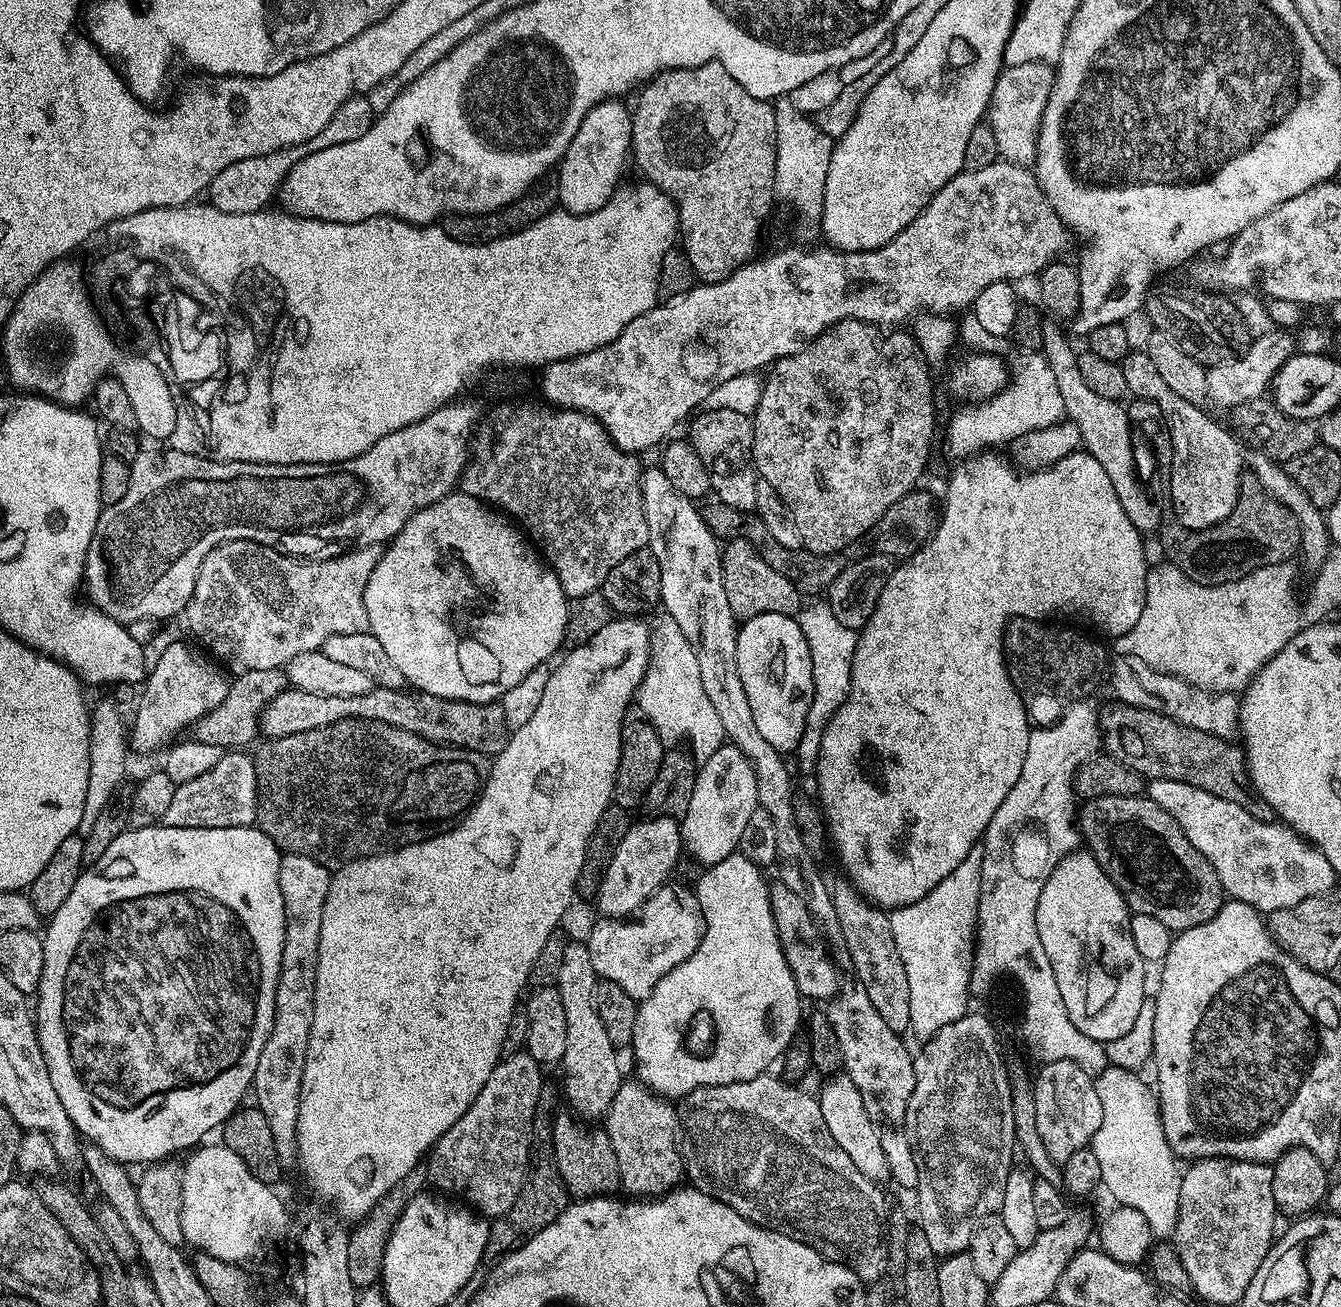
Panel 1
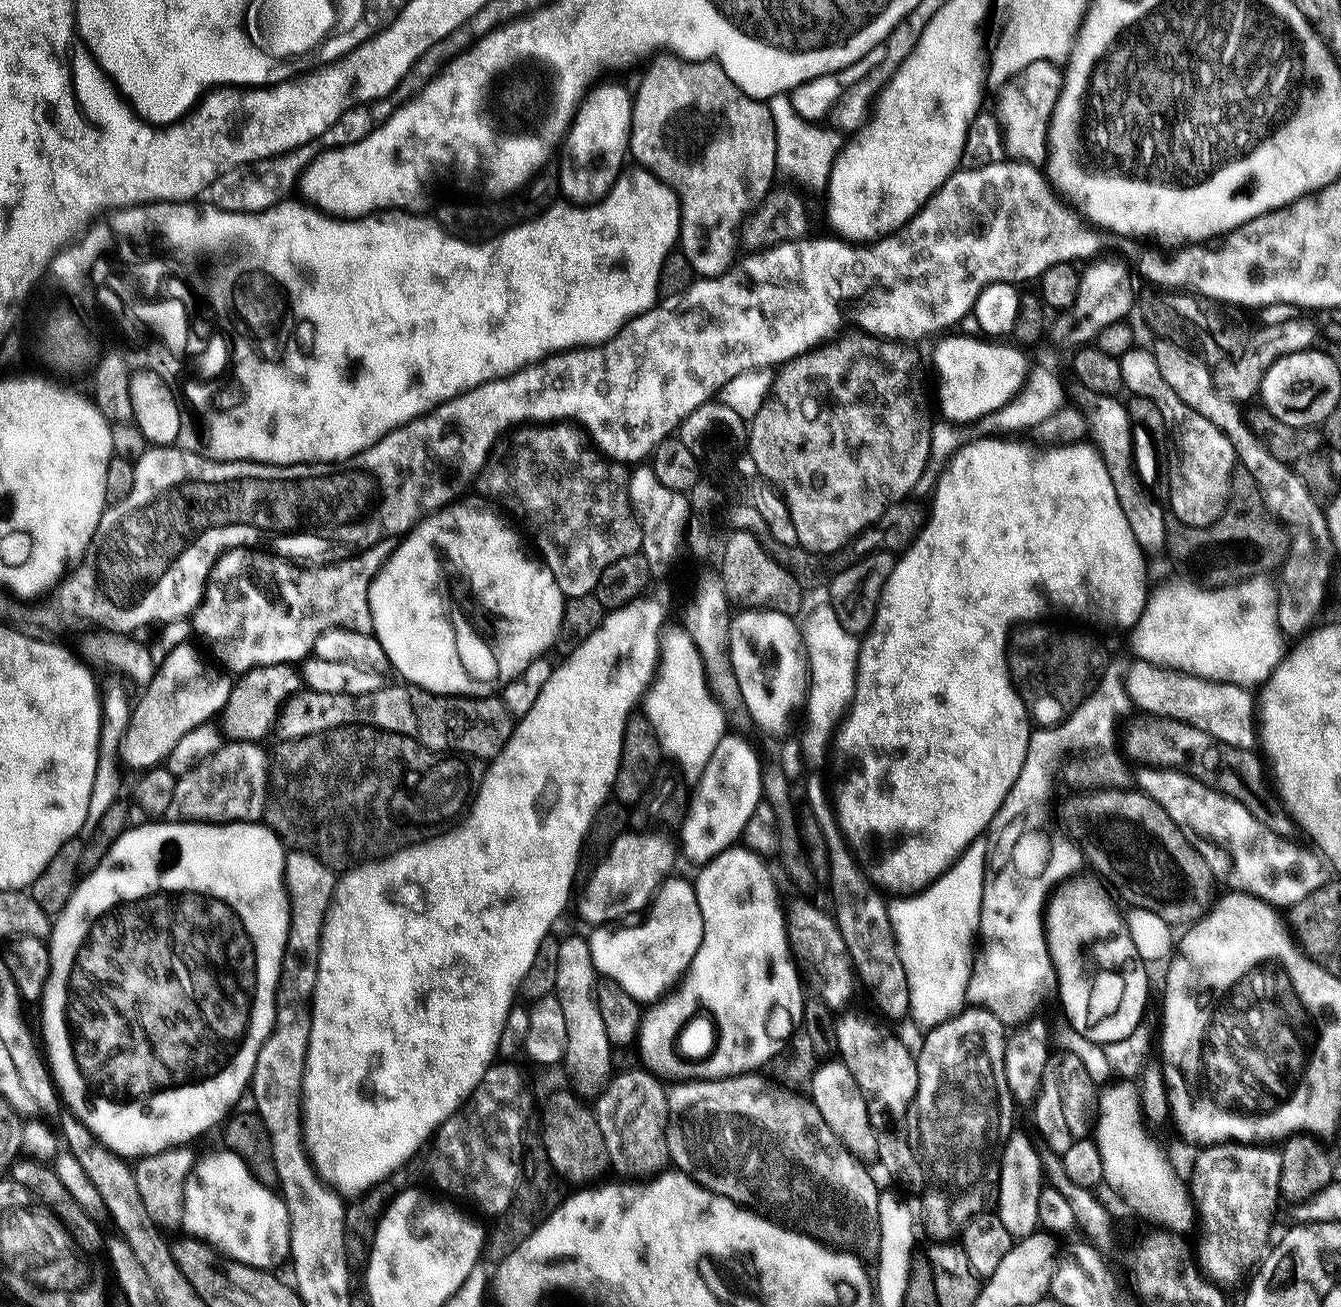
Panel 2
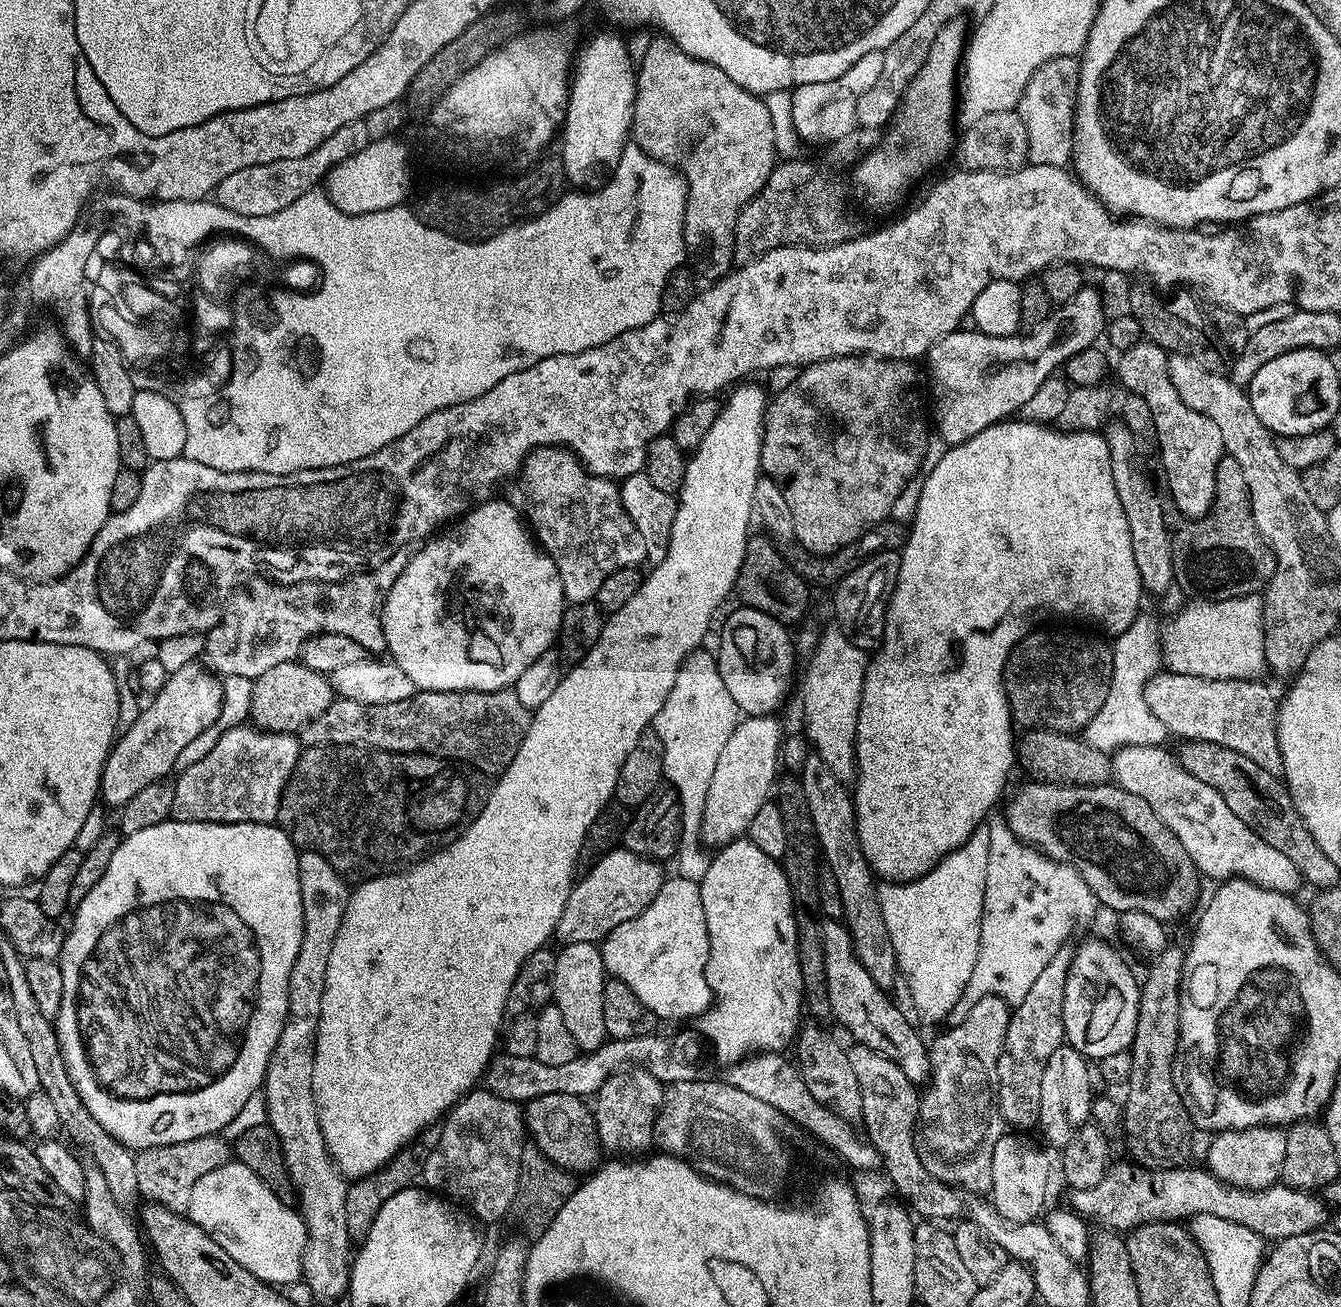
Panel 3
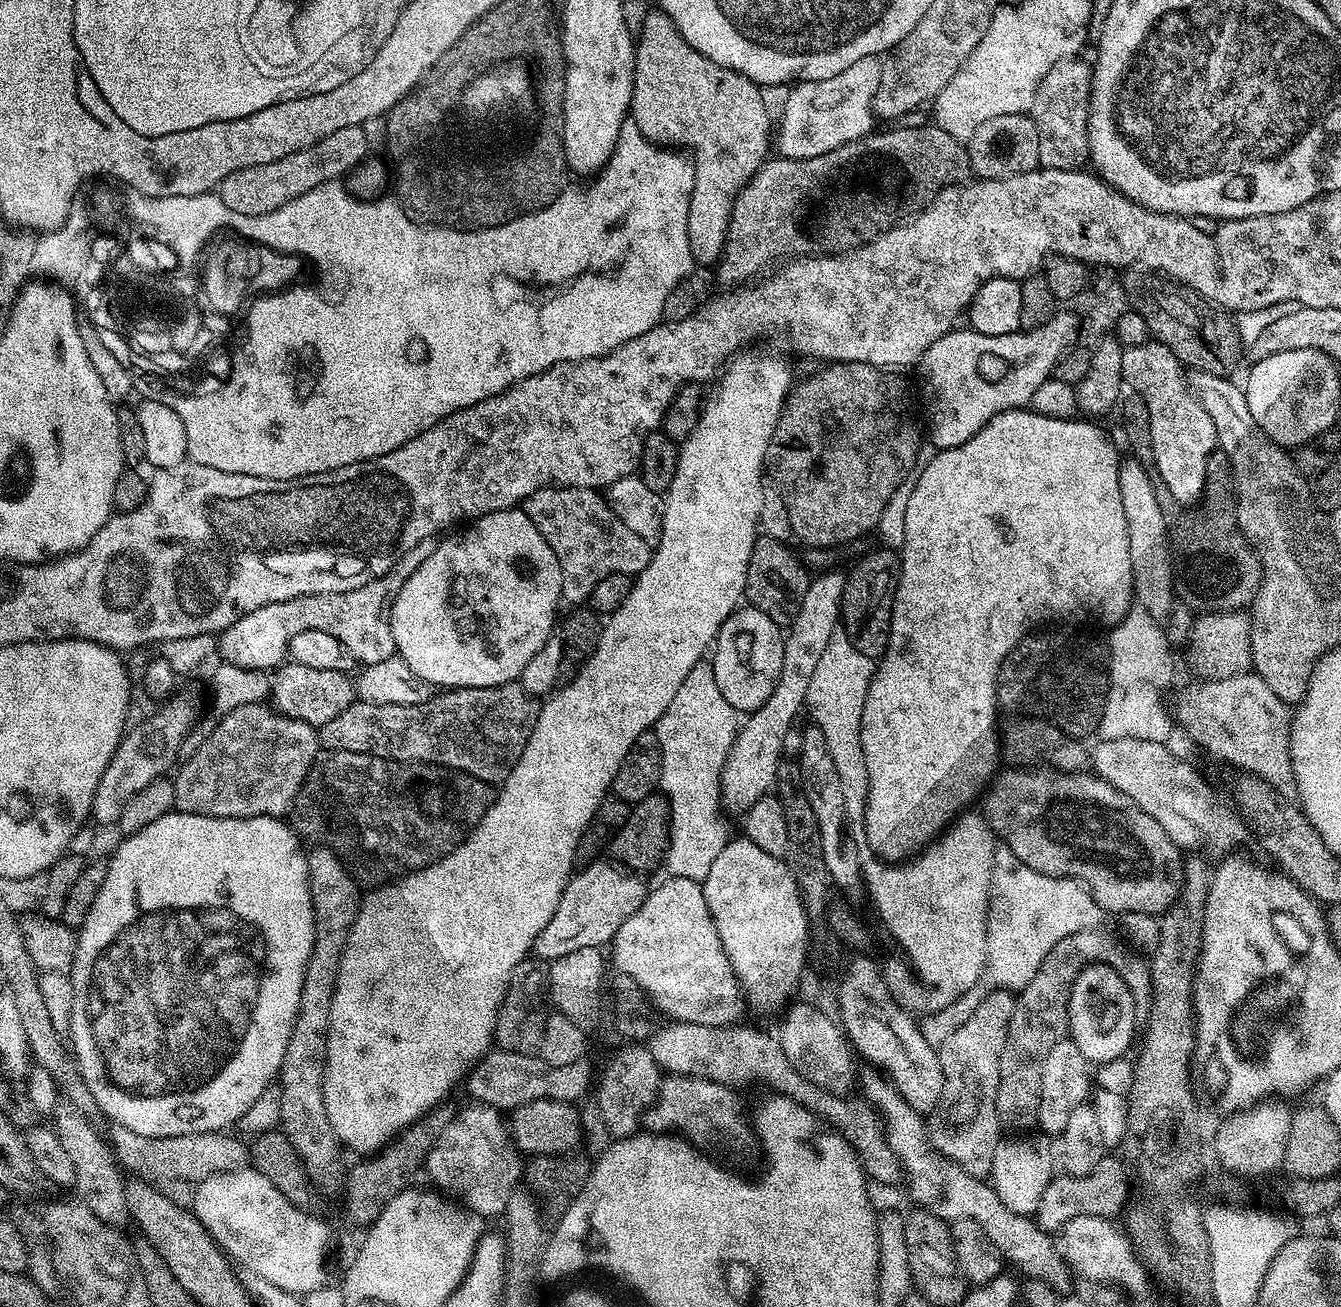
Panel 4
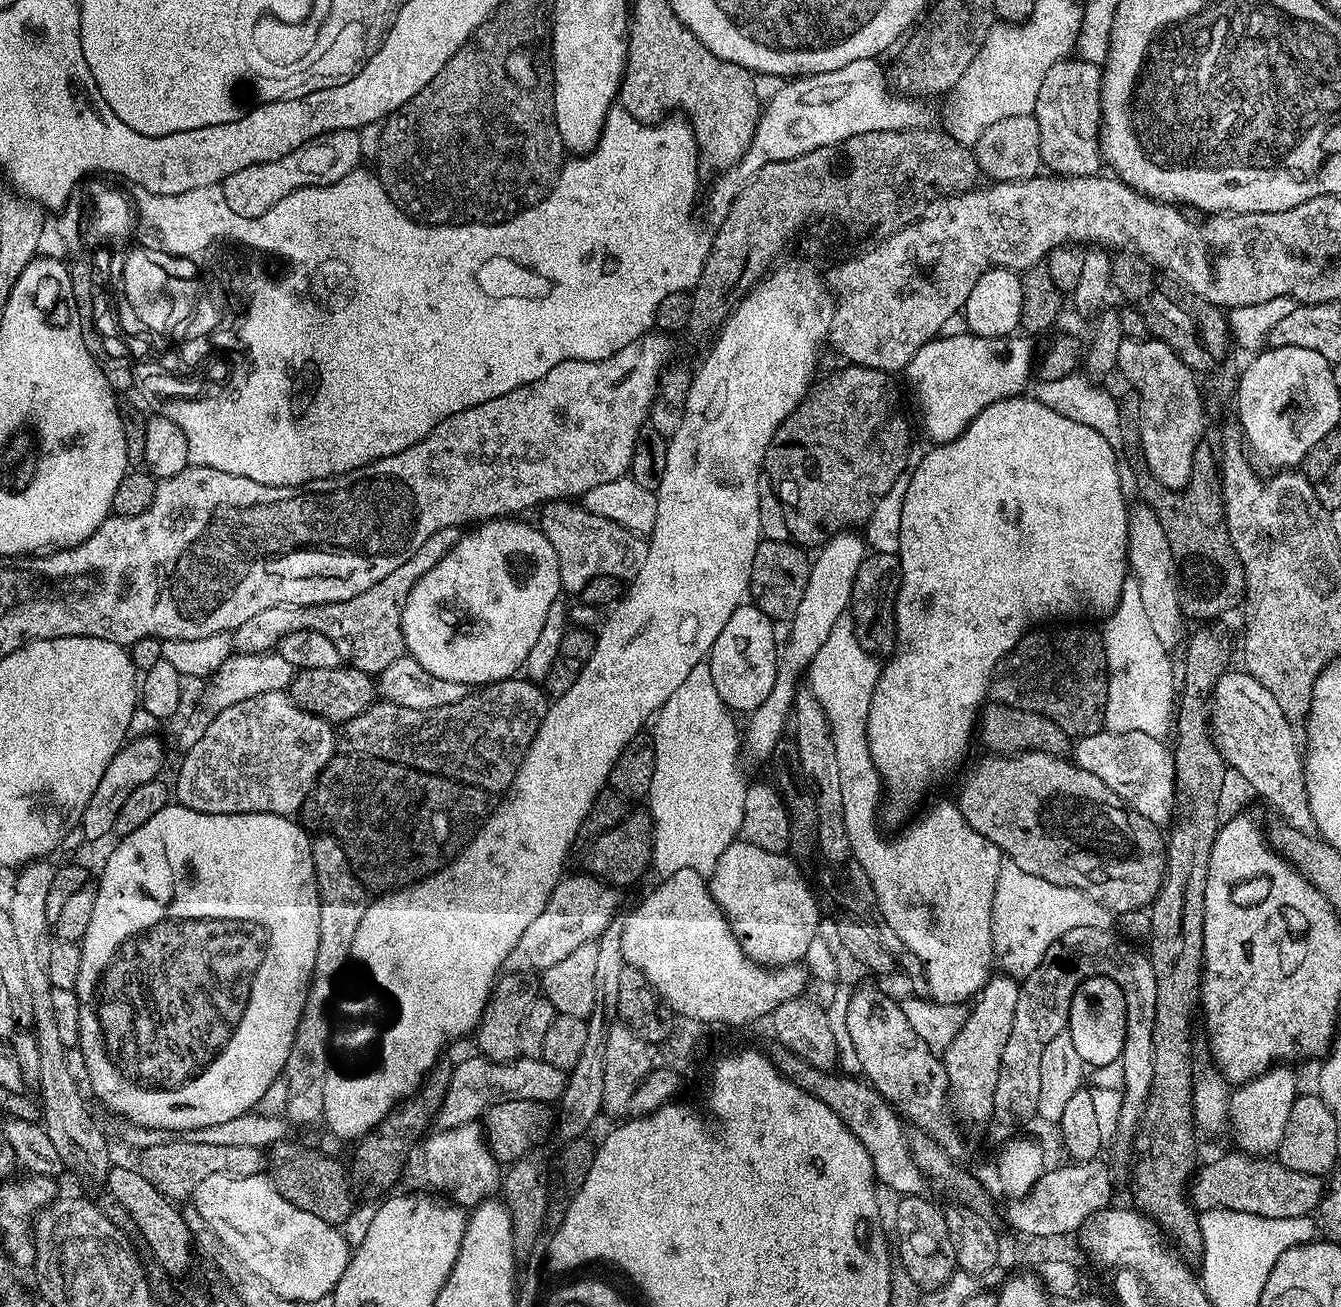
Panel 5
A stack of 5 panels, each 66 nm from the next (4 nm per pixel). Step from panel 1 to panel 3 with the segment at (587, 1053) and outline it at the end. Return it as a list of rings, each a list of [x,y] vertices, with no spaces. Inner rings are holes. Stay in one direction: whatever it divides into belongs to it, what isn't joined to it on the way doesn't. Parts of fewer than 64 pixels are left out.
[[[574,942],[563,945],[556,952],[554,974],[552,975],[552,1000],[562,1010],[566,1030],[576,1039],[581,1053],[594,1051],[606,1041],[606,1026],[602,1018],[602,994],[604,993],[604,959],[599,947],[590,942]]]

